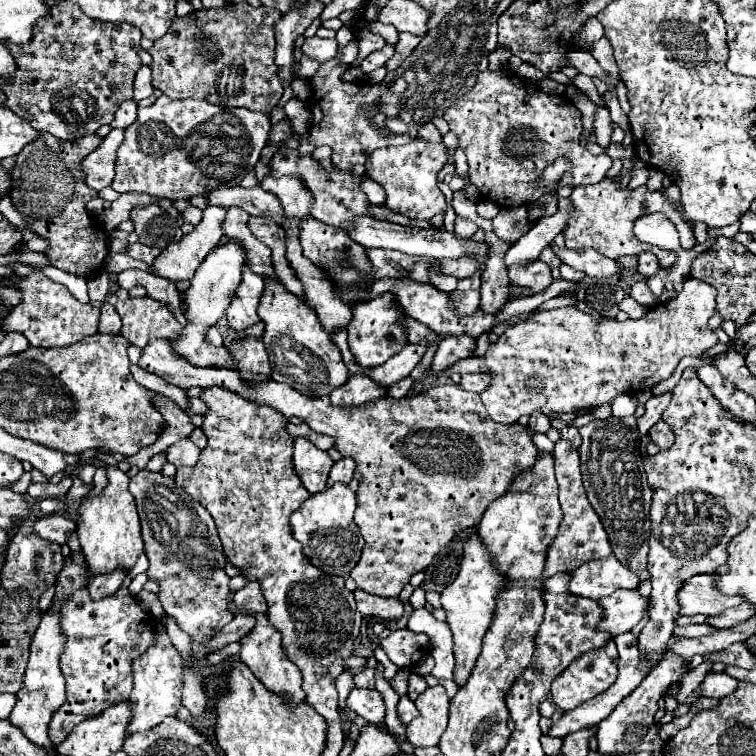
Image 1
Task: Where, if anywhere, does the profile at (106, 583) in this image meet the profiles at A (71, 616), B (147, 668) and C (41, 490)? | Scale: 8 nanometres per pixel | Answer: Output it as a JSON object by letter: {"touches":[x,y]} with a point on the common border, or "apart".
{"A":{"touches":[103,596]},"B":"apart","C":"apart"}

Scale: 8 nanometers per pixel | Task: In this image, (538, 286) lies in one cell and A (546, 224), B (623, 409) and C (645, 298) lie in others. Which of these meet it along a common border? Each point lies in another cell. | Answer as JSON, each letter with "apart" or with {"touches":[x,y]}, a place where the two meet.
{"A":{"touches":[523,265]},"B":"apart","C":"apart"}

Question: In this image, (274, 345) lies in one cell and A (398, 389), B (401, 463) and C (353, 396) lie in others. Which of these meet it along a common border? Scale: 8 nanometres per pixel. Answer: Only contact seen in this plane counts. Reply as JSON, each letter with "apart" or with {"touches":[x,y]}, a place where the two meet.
{"A":"apart","B":{"touches":[298,390]},"C":{"touches":[339,386]}}

